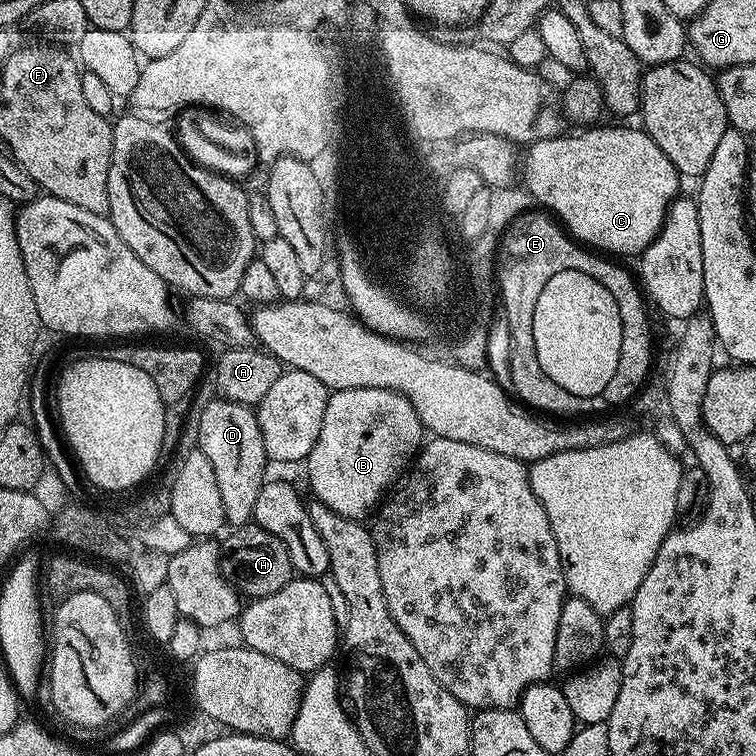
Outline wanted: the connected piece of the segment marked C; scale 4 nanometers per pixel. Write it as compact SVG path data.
M588 126L577 136L564 136L565 134L557 134L547 138L533 140L527 145L525 154L522 156L522 180L524 176L523 187L526 189L527 195L532 196L543 206L581 245L591 246L593 249L599 250L604 254L611 254L616 258L624 258L620 256L639 257L640 253L645 252L650 246L650 242L657 233L660 232L661 225L664 224L664 215L668 212L669 205L673 200L677 199L678 193L681 191L680 183L682 177L677 172L676 167L670 162L670 158L666 158L666 154L662 154L662 150L649 138L647 132L636 128L598 128L599 126Z

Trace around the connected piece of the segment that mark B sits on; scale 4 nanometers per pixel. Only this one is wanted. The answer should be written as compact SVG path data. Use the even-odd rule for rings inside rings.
M380 387L337 389L328 397L322 430L319 431L314 449L304 462L308 482L314 492L313 497L322 501L328 509L342 514L343 517L363 519L364 515L369 511L370 514L379 505L391 489L390 484L397 475L398 478L405 471L423 442L424 431L421 420L413 404L400 392L392 392L388 388Z

